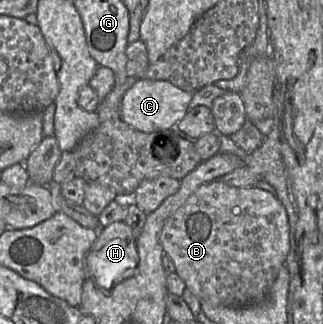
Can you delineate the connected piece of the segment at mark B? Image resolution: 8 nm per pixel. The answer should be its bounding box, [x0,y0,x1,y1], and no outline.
[160,179,290,306]

